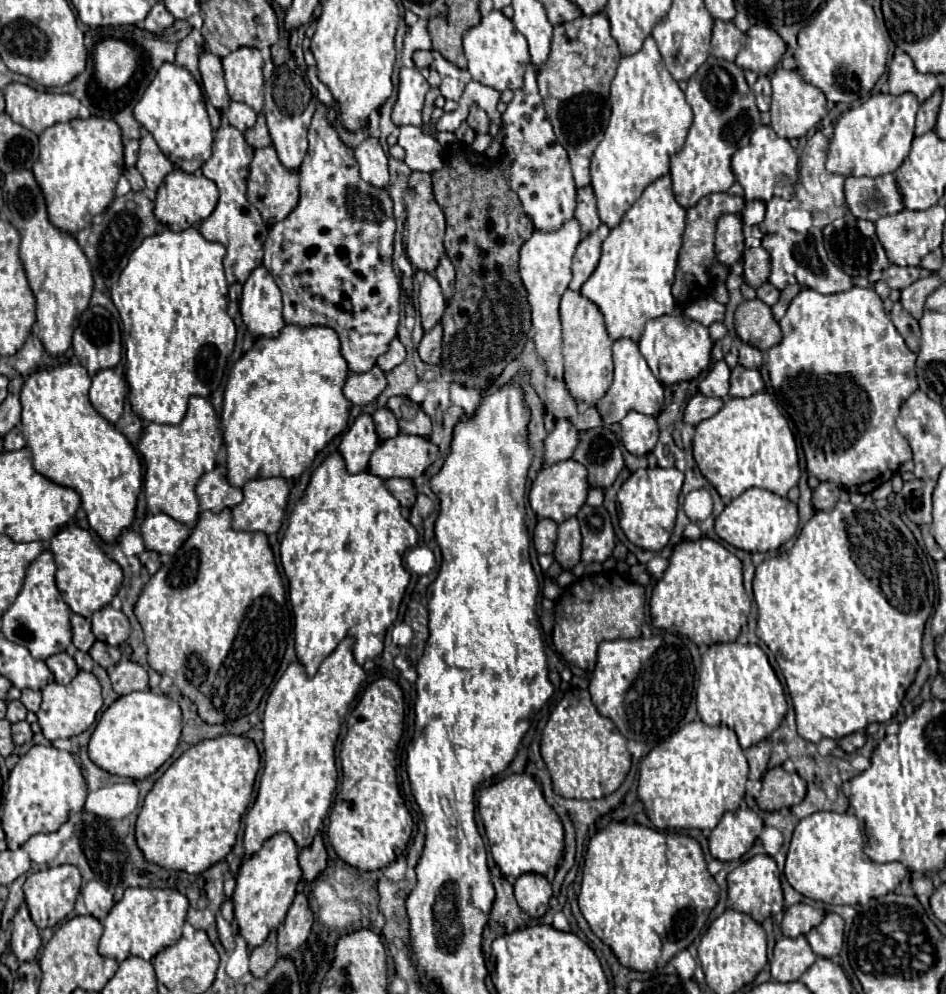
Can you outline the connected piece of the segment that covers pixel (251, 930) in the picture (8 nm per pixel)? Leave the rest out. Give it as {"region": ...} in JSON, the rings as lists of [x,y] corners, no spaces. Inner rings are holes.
{"region":[[[278,833],[270,837],[258,853],[246,857],[238,875],[236,889],[232,895],[234,919],[238,923],[238,933],[244,937],[250,949],[262,945],[270,931],[278,931],[296,895],[296,885],[302,877],[298,867],[298,847],[288,833]]]}

